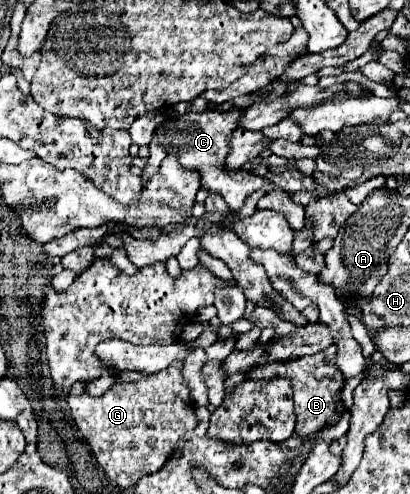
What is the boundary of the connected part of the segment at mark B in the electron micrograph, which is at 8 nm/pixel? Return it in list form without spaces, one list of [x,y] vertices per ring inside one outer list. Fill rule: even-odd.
[[[332,344],[328,350],[312,354],[312,356],[302,356],[296,360],[280,360],[280,362],[266,362],[258,364],[252,370],[246,372],[246,380],[272,380],[272,378],[286,378],[292,382],[294,390],[294,408],[296,408],[296,434],[298,436],[312,436],[318,430],[326,426],[334,426],[338,422],[338,412],[340,412],[340,402],[338,394],[344,386],[344,374],[336,366],[336,352],[338,348]]]

